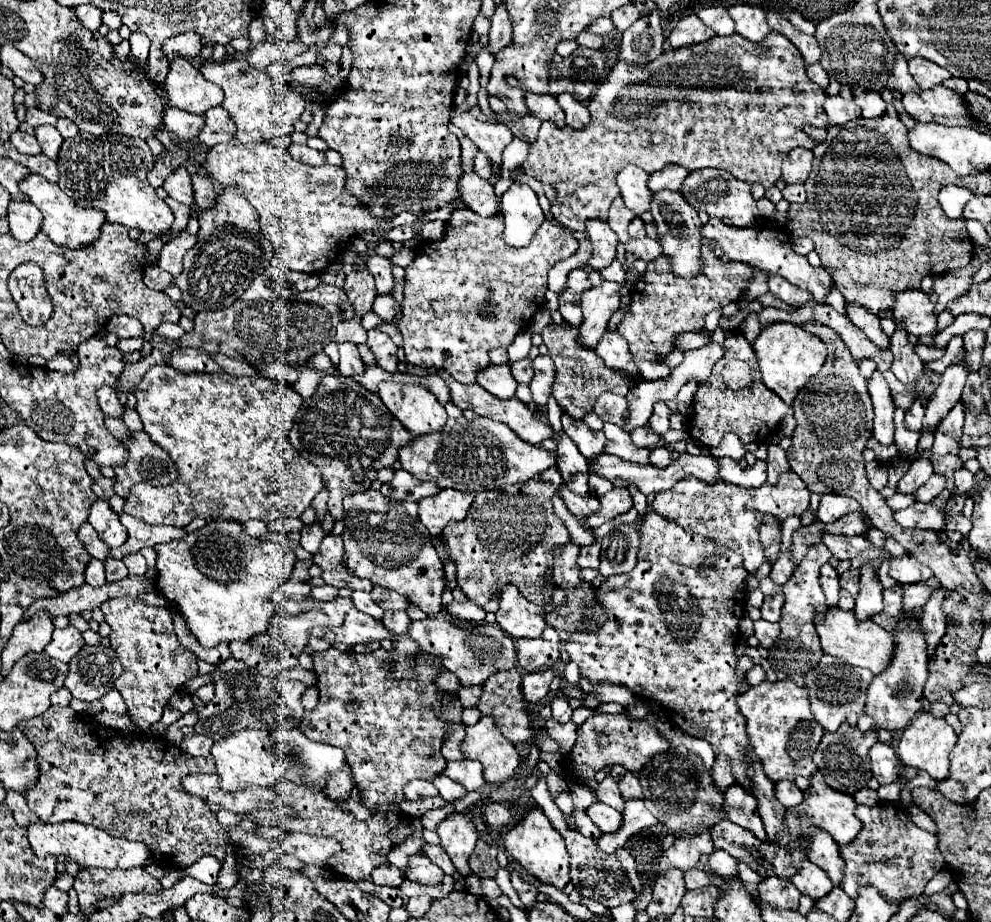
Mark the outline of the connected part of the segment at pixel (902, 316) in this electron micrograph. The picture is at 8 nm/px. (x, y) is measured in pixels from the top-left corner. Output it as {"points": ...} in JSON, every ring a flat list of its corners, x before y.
{"points":[[901,291,895,293,891,305,893,321,901,323,903,329,911,335,929,335,937,327,937,317,933,315,933,301,923,291]]}

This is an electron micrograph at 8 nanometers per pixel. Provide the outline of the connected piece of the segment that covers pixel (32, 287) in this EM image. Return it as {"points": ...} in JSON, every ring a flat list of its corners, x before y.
{"points":[[19,265,9,277,9,291,25,323,33,327,45,325,45,321,53,313,53,305,49,301,49,295,45,293,45,279,39,265]]}

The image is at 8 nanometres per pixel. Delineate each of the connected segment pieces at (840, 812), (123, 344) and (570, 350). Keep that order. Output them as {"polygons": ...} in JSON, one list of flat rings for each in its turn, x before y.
{"polygons":[[[817,771,811,777,811,789,807,791,797,811,807,813,807,827,823,829,833,837,837,845,847,845,861,831,861,823,853,815,855,807,857,803,853,797,833,791,829,785,825,785,821,773]],[[135,337,135,339,129,339,129,341,119,339,117,349,119,349,121,353,133,353,133,351,139,351,139,349,141,349,141,343,143,343,143,337]],[[551,323,549,327,543,329,541,337,543,337,545,347,549,349,547,355,555,363,553,395,555,395,557,403,573,419,583,419,587,413,591,413,591,409,595,405,595,397,599,397,599,393,603,393,603,391,619,393,619,395,627,393,629,391,629,379,621,373,613,373,613,369,609,371,609,367,605,367,605,363,601,361,601,357,597,357,595,351,581,347,577,343,577,333,579,333,577,327]]]}

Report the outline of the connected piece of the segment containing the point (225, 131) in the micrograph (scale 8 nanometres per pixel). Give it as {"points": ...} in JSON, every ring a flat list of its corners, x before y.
{"points":[[213,107,205,113,205,123,197,135,199,143,205,147,215,147,219,143,225,143,233,137,233,121,229,121,229,115,225,115,225,109]]}

